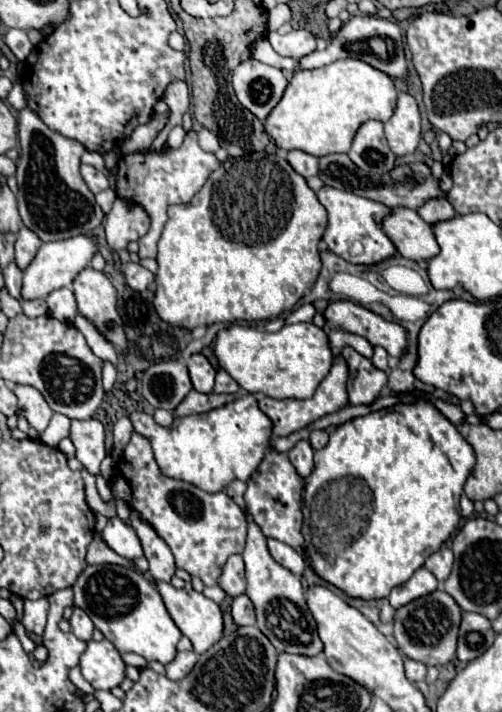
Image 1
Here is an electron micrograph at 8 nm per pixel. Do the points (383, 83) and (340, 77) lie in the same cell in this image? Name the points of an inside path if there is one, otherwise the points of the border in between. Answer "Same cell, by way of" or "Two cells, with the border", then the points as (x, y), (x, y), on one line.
Same cell, by way of (362, 77)

